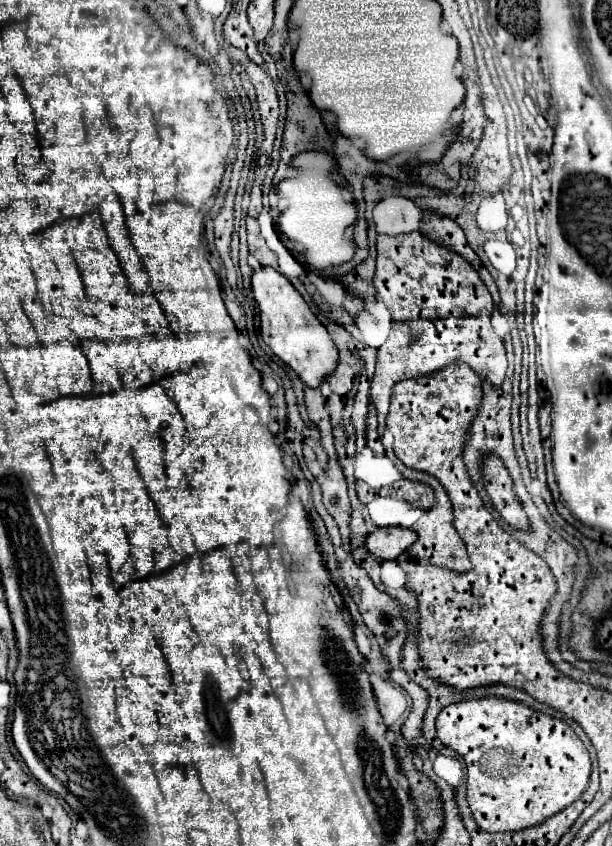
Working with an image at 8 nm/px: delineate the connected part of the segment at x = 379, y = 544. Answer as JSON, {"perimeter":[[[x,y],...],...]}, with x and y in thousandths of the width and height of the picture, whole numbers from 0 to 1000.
{"perimeter":[[[624,623],[598,635],[595,647],[614,661],[637,663],[637,661],[647,661],[650,656],[657,656],[673,644],[673,639],[680,639],[680,630],[673,630],[673,625]]]}

